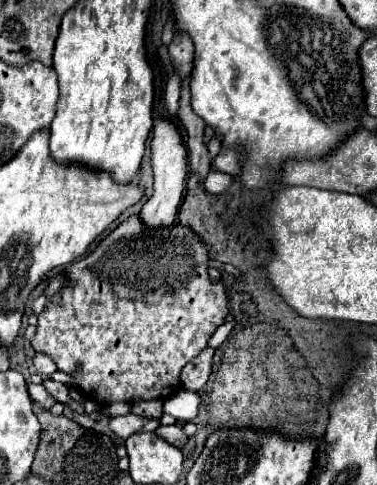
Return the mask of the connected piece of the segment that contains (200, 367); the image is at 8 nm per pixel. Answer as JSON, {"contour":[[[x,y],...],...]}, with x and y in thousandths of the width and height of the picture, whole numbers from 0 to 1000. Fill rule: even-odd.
{"contour":[[[544,715],[512,744],[501,744],[501,753],[491,753],[480,769],[480,790],[491,802],[507,802],[507,806],[538,802],[538,794],[549,790],[565,765],[565,732],[570,732],[570,720]]]}

